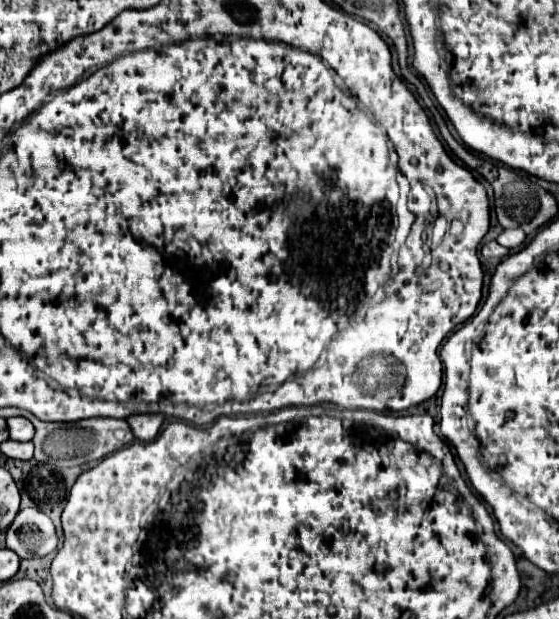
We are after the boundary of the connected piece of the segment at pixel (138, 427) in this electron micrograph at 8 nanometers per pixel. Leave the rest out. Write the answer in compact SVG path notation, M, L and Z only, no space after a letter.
M146 413L146 415L130 415L128 423L140 441L150 441L160 433L166 415L162 413Z

